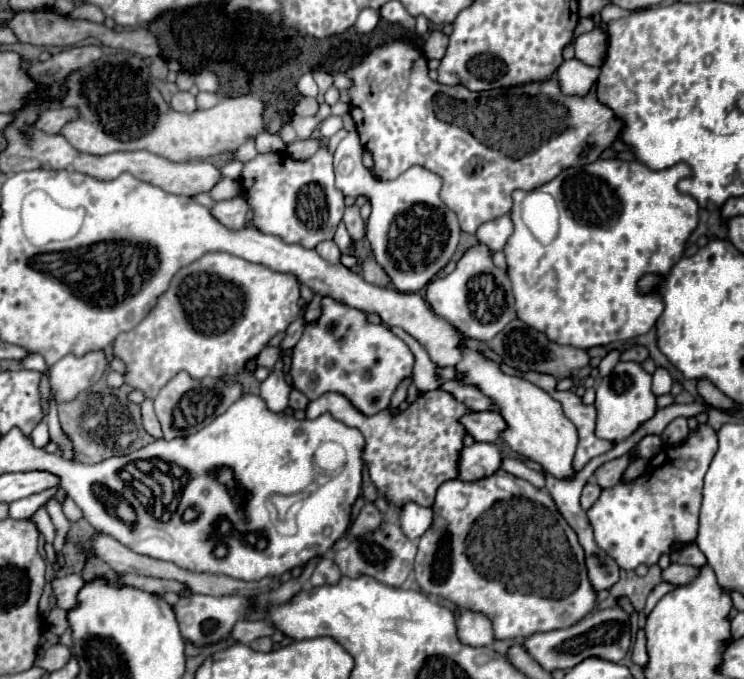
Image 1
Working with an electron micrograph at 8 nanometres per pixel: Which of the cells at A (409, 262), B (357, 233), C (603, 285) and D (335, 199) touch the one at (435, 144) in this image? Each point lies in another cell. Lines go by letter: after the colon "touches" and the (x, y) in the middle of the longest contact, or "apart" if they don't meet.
A: touches (440, 190)
B: apart
C: touches (567, 168)
D: apart

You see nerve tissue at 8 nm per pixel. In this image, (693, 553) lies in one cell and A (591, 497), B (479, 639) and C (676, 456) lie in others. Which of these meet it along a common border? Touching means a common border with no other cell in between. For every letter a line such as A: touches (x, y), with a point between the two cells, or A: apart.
A: apart
B: apart
C: touches (681, 544)

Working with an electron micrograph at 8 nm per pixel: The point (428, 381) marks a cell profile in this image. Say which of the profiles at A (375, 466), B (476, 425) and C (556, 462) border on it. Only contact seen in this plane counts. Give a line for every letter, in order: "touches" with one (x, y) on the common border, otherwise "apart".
A: touches (430, 390)
B: apart
C: touches (459, 372)

